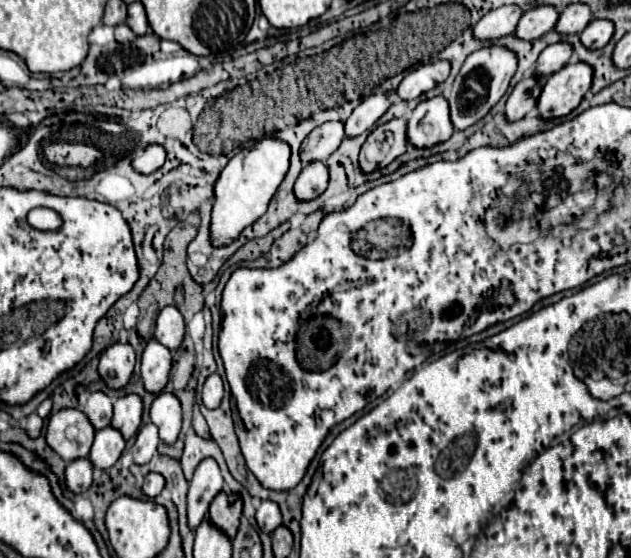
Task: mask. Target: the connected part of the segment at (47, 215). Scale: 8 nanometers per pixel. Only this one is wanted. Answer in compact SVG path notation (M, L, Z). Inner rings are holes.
M32 209L28 213L28 223L40 231L50 231L50 229L58 229L62 225L62 219L58 217L58 213L54 213L52 209Z

